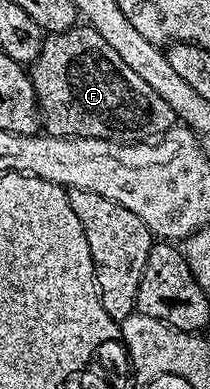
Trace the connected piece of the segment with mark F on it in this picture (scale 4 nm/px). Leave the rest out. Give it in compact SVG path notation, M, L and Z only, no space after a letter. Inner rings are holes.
M78 24L61 34L51 34L46 37L41 46L39 56L28 67L29 79L35 88L37 97L37 109L39 111L39 122L44 133L54 134L57 138L111 138L116 139L117 134L126 126L129 129L128 137L133 140L153 140L171 129L178 121L177 113L143 80L95 32L95 28L88 24Z

